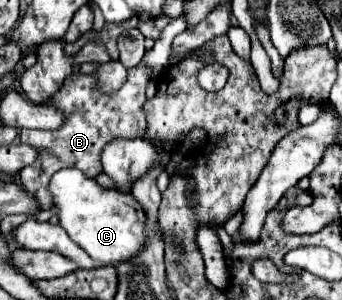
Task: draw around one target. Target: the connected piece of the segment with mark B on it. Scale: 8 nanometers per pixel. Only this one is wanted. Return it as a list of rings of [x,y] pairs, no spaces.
[[[186,16],[174,18],[164,30],[162,36],[156,40],[154,48],[146,52],[144,60],[140,66],[130,68],[128,80],[118,90],[118,94],[110,94],[110,98],[102,98],[98,90],[94,90],[94,78],[90,74],[72,74],[64,86],[44,102],[44,106],[54,106],[60,112],[66,112],[66,120],[58,130],[32,130],[32,128],[22,128],[20,130],[20,142],[34,146],[38,156],[30,166],[24,166],[20,170],[20,184],[22,188],[34,196],[38,202],[40,210],[50,210],[50,194],[46,194],[46,182],[48,178],[58,172],[60,168],[78,168],[82,170],[88,178],[96,178],[102,172],[102,150],[106,144],[118,140],[118,138],[140,138],[144,130],[144,114],[142,114],[142,102],[146,102],[146,84],[158,76],[168,66],[168,56],[170,56],[170,46],[176,34],[186,30]]]

